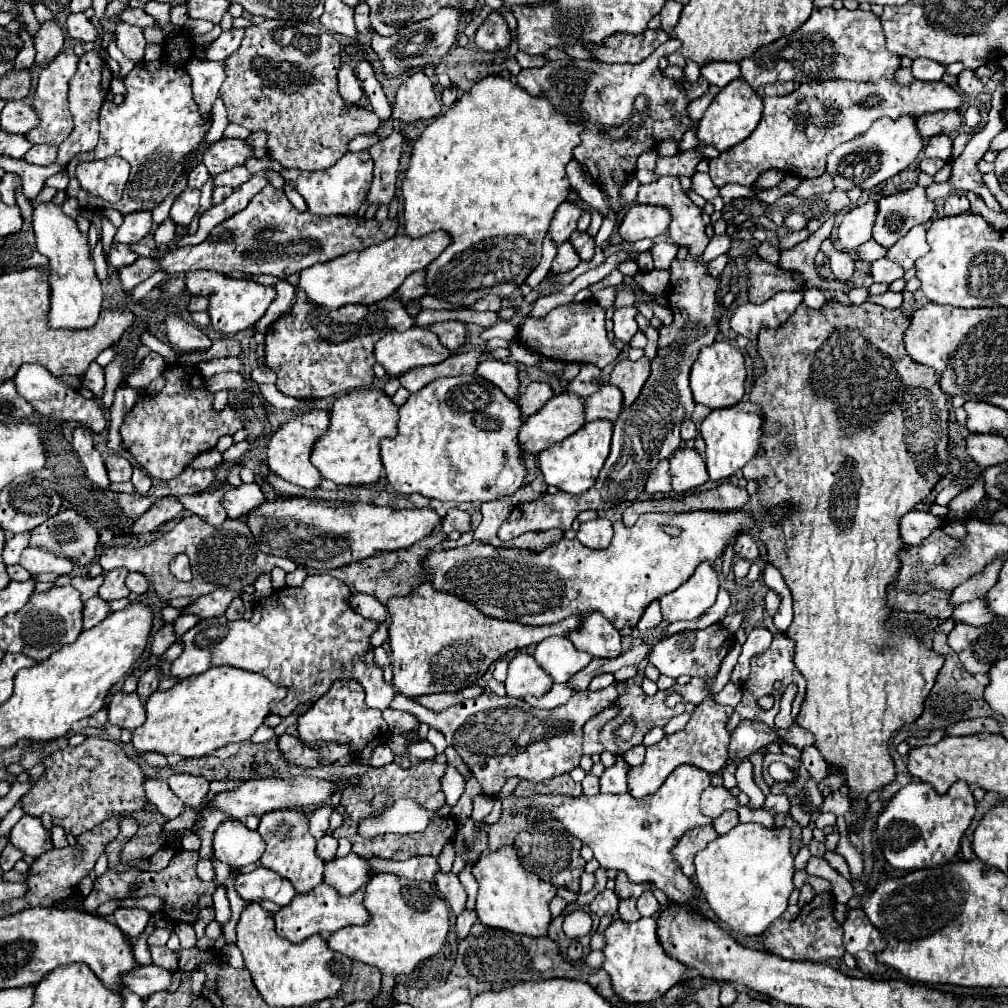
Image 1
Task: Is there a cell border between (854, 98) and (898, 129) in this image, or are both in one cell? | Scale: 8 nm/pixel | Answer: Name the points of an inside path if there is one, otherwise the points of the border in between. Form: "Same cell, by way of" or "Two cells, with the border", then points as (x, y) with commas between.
Two cells, with the border (833, 150), (841, 143), (853, 140), (855, 137), (866, 132), (880, 118), (888, 117), (892, 120), (899, 120), (902, 116), (908, 115), (916, 119)

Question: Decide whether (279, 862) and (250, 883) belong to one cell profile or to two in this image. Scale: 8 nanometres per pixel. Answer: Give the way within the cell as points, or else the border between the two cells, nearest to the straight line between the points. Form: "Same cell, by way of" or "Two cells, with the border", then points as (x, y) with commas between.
Two cells, with the border (259, 864), (288, 879), (297, 893)

